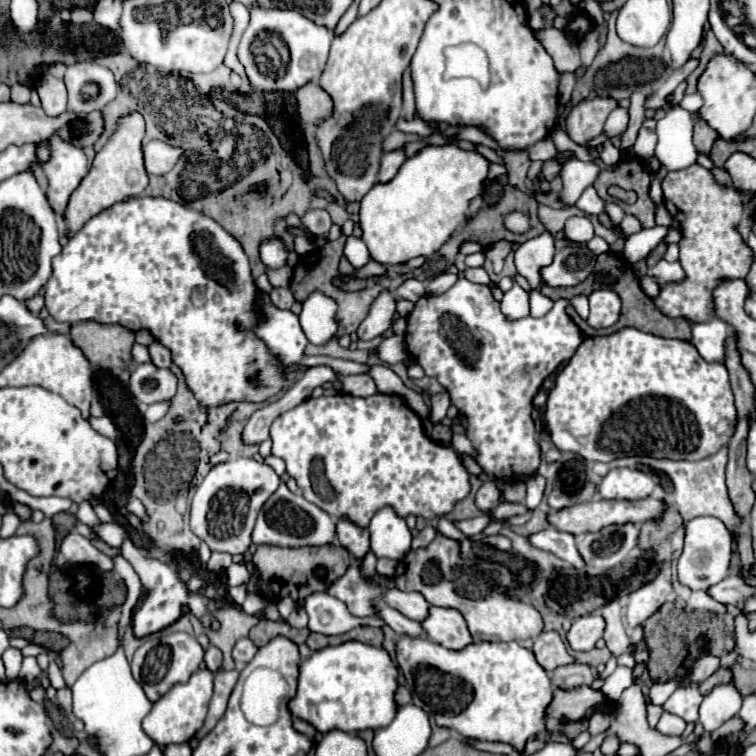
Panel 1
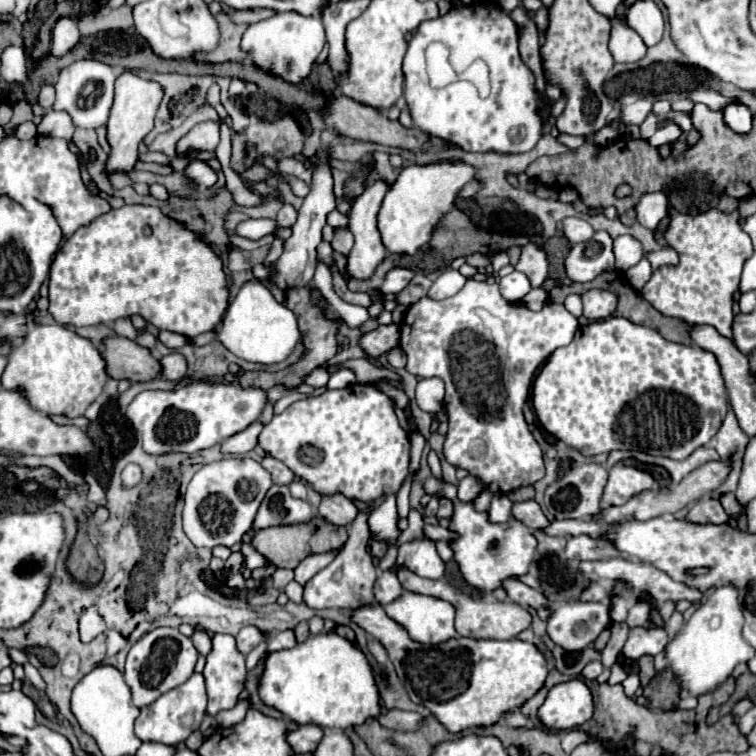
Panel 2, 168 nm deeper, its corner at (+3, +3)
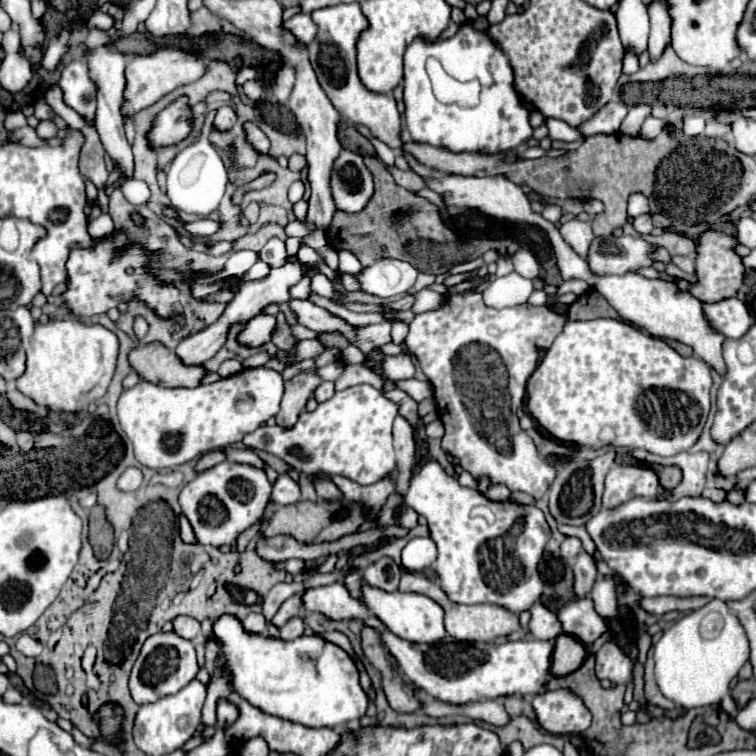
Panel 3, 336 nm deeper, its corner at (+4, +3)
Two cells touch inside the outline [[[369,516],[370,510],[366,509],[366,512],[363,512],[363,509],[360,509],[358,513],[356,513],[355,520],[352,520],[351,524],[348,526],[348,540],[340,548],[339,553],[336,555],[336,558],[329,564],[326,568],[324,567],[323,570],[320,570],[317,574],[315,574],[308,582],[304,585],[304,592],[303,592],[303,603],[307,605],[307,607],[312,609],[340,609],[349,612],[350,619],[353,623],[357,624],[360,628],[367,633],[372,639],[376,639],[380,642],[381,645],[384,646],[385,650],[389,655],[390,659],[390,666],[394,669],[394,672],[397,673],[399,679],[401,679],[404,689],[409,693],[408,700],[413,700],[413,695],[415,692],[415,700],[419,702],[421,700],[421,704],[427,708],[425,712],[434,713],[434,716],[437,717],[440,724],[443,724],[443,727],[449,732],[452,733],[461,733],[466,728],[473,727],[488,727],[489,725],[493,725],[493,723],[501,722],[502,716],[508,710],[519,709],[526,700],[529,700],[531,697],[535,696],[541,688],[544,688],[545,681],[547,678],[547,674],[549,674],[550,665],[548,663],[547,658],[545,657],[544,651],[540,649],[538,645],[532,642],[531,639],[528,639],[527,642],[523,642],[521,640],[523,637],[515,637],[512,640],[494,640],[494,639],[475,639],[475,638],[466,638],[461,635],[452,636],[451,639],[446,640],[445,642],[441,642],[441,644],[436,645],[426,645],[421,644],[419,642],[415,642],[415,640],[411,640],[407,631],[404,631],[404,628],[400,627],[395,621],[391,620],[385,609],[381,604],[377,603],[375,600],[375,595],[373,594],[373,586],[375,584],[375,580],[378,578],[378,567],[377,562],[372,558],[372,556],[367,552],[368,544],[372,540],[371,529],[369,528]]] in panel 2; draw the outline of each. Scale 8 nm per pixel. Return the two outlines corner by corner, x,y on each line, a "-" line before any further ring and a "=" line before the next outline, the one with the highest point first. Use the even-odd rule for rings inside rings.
360,509
355,520
348,526
348,540
340,548
336,558
323,570
320,570
304,585
303,603
312,609
340,609
347,612
364,604
375,602
373,586
378,578
377,562
367,552
372,540
369,528
370,510
=
377,601
372,602
371,604
364,604
364,606
359,606
359,608
350,609
349,615
353,623
362,628
363,631
370,636
370,638
376,639
378,642
380,642
380,644
384,646
385,650
387,650
391,668
397,673
398,678
402,681
404,689
406,689
406,691
409,693
408,700
413,700
413,692
415,692
415,700
417,700
417,702
421,700
421,704
427,708
425,712
434,713
434,716
437,717
437,720
439,720
440,724
443,724
443,727
452,733
461,733
466,728
468,729
472,726
488,727
489,725
493,725
493,723
501,722
502,716
508,710
519,709
526,700
529,700
531,697
535,696
537,692
541,690
541,688
544,688
546,681
545,678
547,678
547,674
549,674
551,667
547,658
545,657
544,651
540,649
538,645
535,645
531,639
528,639
527,642
523,642
523,640
521,640
523,637
515,637
515,639
512,640
494,640
466,638
461,635
455,635
452,636
451,639
441,642
441,644
426,645
415,642
415,640
411,640
407,634
407,631
404,631
404,628
400,627
399,624
391,620
391,618
387,616
384,607
377,603

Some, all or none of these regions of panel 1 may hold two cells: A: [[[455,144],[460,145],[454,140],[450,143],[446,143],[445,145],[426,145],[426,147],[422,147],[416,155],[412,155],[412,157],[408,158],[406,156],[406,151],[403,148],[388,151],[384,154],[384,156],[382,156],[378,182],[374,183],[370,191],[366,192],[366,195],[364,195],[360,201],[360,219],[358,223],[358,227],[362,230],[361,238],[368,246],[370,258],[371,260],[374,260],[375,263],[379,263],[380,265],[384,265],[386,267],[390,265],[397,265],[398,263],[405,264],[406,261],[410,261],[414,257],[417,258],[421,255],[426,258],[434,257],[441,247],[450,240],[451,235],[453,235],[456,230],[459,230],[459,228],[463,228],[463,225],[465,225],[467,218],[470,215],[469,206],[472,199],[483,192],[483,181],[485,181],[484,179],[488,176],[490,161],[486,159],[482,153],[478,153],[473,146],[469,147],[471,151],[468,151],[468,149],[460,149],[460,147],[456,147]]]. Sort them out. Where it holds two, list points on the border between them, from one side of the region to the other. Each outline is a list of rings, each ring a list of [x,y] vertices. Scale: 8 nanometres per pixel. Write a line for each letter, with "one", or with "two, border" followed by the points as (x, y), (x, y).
A: two, border (407, 158), (389, 180), (378, 182)

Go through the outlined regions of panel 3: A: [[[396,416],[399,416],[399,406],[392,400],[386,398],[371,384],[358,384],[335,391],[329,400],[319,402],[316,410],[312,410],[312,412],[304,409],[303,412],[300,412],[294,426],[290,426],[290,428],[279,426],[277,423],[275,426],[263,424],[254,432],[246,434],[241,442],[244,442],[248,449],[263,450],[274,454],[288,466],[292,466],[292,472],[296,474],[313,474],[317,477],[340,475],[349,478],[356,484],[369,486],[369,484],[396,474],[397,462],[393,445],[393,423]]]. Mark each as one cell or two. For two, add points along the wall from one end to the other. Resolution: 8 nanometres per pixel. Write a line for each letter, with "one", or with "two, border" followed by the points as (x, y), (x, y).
A: one

